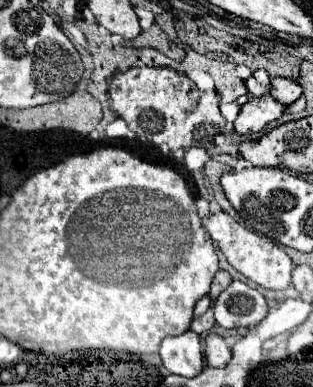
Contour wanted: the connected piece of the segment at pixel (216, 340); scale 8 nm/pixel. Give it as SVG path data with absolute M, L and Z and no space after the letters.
M208 334L206 342L204 342L204 354L206 354L206 362L208 366L226 366L232 358L232 352L228 348L228 344L224 342L222 336L218 334Z

